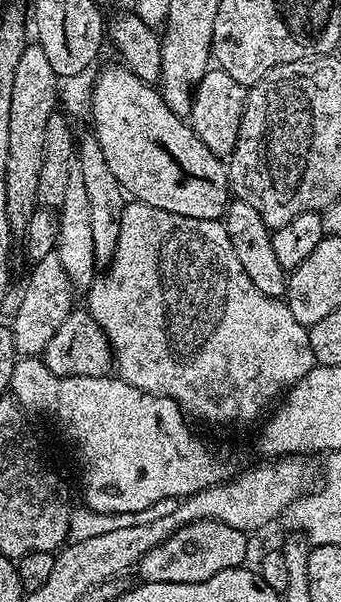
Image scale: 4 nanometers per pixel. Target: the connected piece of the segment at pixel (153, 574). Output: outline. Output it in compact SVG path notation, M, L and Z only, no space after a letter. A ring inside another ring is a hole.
M196 520L171 534L141 559L140 579L145 582L203 582L223 570L242 567L250 537L218 520Z

